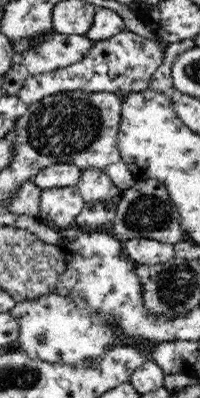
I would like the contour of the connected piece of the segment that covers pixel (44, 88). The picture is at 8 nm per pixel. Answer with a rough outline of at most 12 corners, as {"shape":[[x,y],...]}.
{"shape":[[125,29],[78,63],[28,77],[29,106],[67,91],[144,91],[168,43]]}

